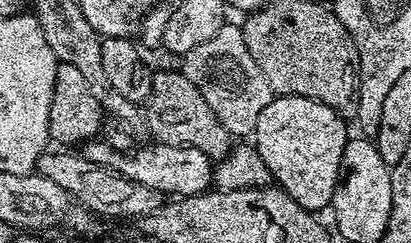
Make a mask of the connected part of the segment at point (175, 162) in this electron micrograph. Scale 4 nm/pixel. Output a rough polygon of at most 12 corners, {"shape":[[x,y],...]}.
{"shape":[[153,142],[82,155],[150,190],[177,197],[209,191],[213,157]]}

